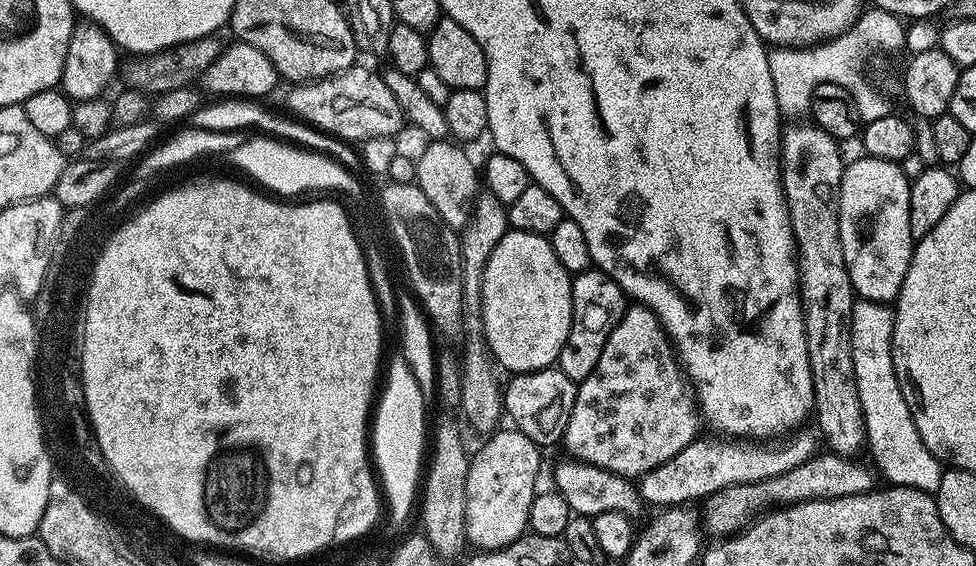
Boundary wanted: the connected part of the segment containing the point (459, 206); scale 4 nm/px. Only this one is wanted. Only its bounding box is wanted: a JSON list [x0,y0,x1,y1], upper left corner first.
[414,139,478,230]

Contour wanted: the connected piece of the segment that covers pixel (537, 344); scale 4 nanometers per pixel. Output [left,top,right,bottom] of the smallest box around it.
[478,230,572,374]

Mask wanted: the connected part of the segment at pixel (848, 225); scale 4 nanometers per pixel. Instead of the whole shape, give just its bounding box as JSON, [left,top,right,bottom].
[838,155,914,305]

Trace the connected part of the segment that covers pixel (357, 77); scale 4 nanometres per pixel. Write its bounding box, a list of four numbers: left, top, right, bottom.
[287,66,406,142]

